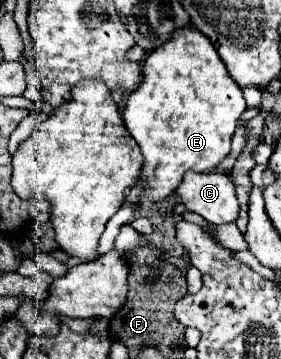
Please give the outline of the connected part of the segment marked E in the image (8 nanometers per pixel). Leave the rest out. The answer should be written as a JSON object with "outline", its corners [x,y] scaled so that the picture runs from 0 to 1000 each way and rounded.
{"outline":[[[633,81],[619,109],[548,136],[505,175],[505,214],[505,237],[456,265],[434,331],[448,365],[477,382],[512,437],[491,510],[527,526],[520,554],[562,565],[633,526],[662,476],[762,476],[769,460],[819,426],[819,393],[854,320],[875,309],[875,281],[854,242],[833,237],[833,220],[804,203],[804,181],[790,181],[790,164],[762,125],[747,125],[747,109],[698,81]]]}

